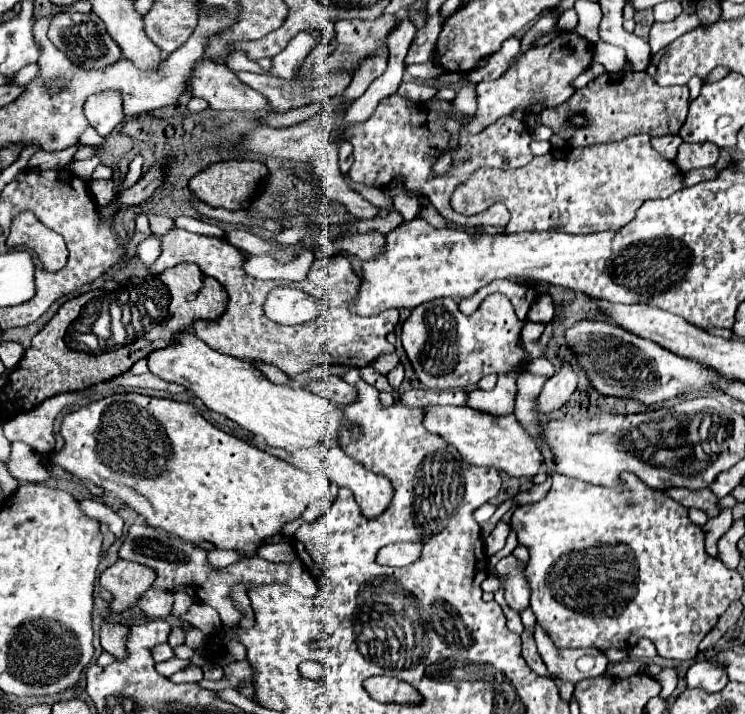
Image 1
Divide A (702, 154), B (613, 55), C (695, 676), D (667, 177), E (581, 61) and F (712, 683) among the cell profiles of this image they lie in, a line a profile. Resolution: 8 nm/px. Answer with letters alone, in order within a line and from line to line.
A
B
C F
D
E

